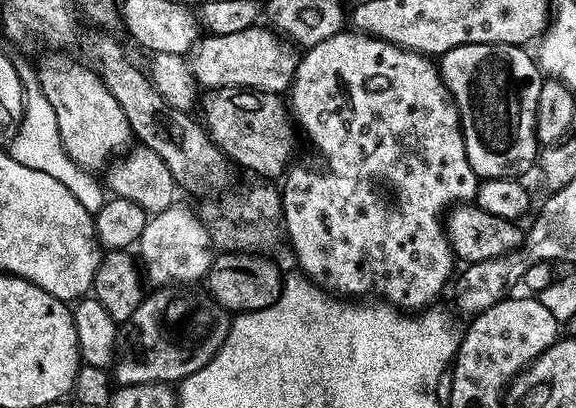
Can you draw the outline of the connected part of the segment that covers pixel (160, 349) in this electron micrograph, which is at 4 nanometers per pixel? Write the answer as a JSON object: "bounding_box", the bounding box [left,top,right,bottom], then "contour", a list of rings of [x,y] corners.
{"bounding_box":[113,287,231,385],"contour":[[[159,287],[148,292],[143,302],[135,308],[133,315],[122,322],[117,333],[113,377],[119,385],[140,385],[141,383],[178,383],[184,381],[193,371],[201,371],[213,355],[225,343],[227,332],[231,326],[231,317],[206,292],[199,293],[195,287]]]}

